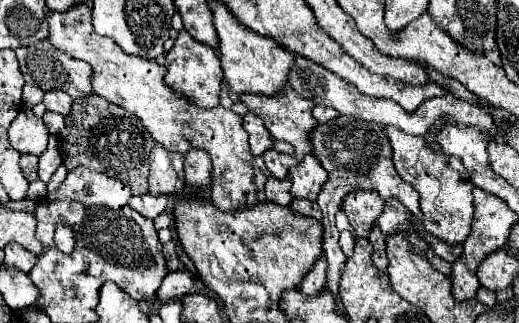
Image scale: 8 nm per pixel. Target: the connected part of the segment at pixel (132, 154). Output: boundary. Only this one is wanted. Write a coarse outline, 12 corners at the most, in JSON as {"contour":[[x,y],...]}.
{"contour":[[97,94],[73,100],[59,134],[67,170],[147,192],[151,134]]}

